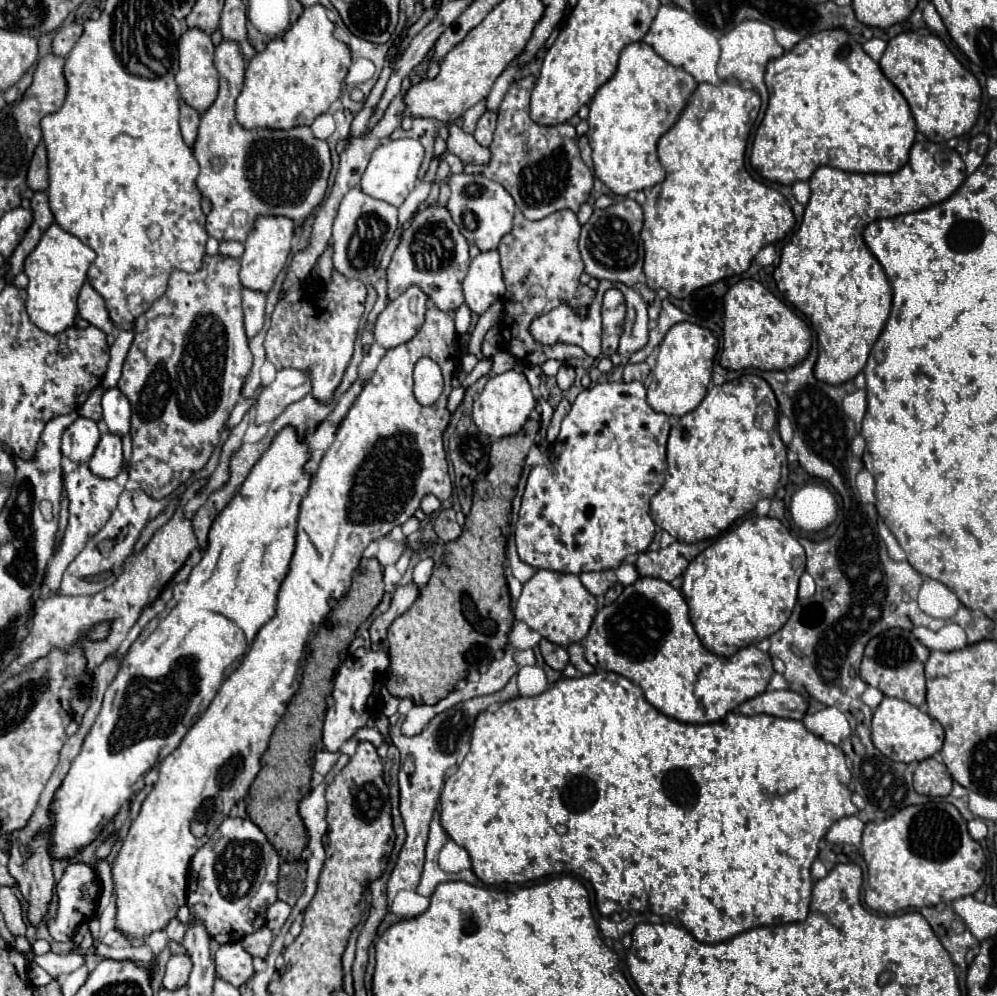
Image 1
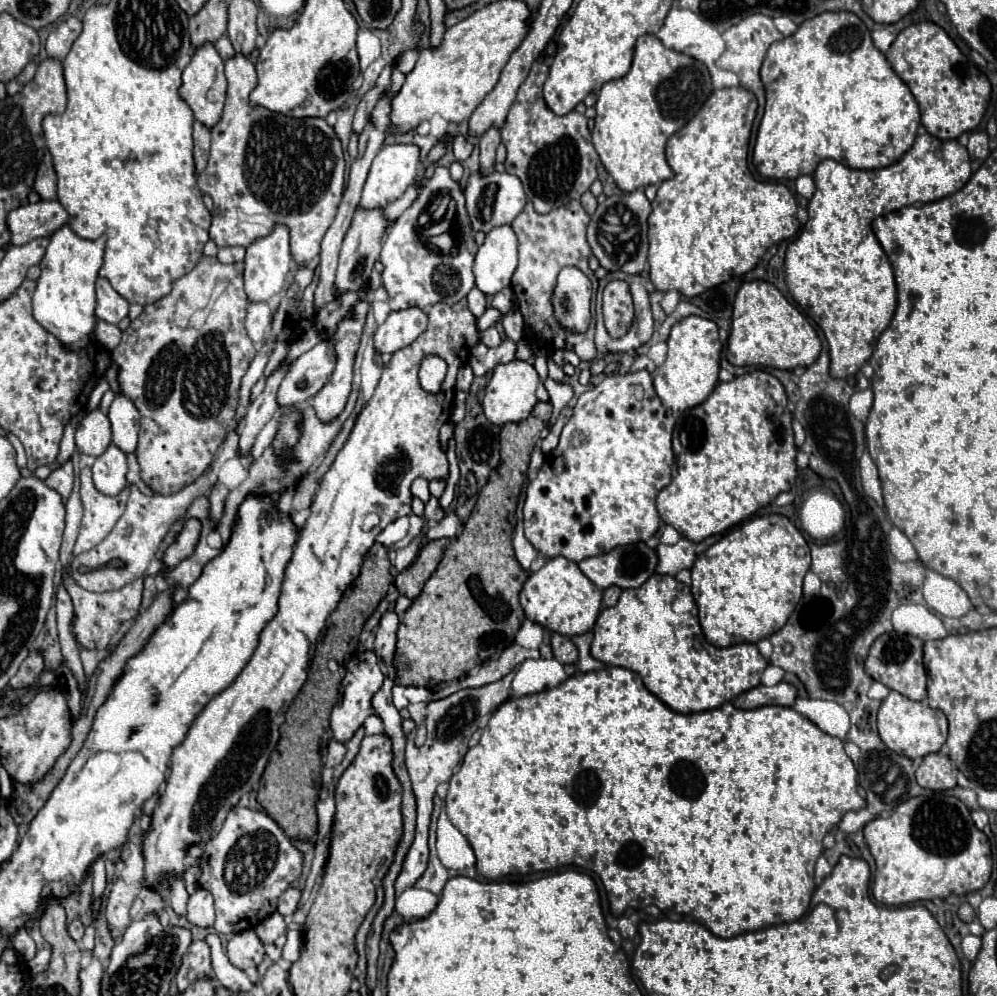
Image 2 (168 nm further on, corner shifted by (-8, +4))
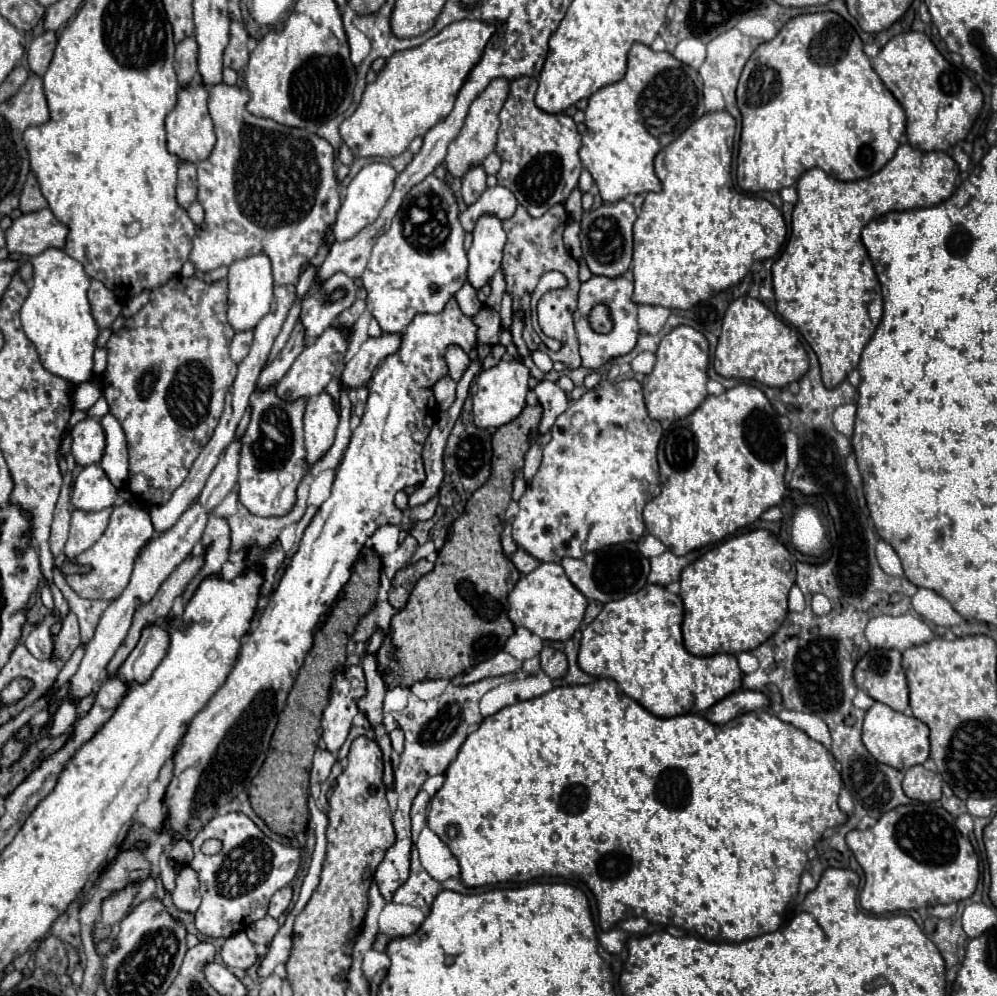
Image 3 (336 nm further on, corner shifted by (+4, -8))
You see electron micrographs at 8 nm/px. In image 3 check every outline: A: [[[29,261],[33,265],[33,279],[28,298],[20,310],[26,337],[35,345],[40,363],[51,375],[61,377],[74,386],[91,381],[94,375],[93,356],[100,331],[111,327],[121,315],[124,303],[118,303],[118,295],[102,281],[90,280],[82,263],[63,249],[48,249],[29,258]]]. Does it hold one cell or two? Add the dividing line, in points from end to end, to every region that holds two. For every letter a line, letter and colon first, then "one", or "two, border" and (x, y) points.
A: two, border (91, 280), (86, 291), (87, 301), (91, 315), (100, 329)

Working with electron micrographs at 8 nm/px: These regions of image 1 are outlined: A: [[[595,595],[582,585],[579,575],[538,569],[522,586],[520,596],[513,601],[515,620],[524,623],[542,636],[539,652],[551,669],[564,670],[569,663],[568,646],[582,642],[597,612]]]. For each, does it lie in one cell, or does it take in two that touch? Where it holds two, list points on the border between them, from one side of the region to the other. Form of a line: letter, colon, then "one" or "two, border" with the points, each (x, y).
A: two, border (543, 638), (561, 644), (566, 648)

